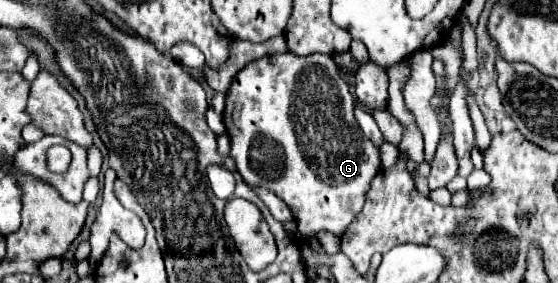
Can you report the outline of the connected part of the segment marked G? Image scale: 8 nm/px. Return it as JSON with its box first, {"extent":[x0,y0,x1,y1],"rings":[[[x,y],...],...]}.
{"extent":[223,51,379,245],"rings":[[[287,51],[255,59],[237,73],[225,95],[223,123],[231,139],[229,155],[235,161],[239,175],[247,185],[269,189],[287,203],[293,211],[301,245],[309,245],[321,231],[343,235],[355,215],[363,209],[371,181],[379,173],[379,151],[363,135],[353,109],[355,99],[349,85],[341,79],[333,59],[323,53],[297,57]]]}

